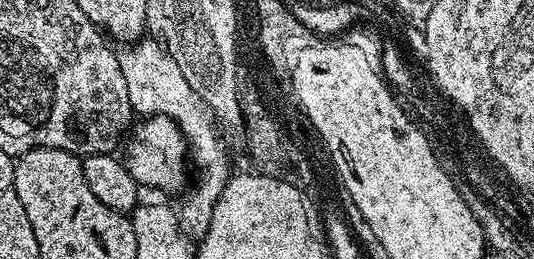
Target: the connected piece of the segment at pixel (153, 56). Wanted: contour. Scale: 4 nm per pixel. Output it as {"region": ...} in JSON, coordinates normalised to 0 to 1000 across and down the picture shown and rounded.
{"region":[[[275,139],[240,174],[232,193],[238,197],[223,208],[223,243],[227,293],[234,293],[234,340],[242,340],[242,402],[247,429],[260,448],[300,440],[322,456],[350,537],[354,610],[363,653],[365,641],[373,653],[373,691],[367,695],[365,722],[361,703],[356,730],[341,753],[343,784],[331,795],[335,861],[360,923],[371,927],[386,896],[391,849],[399,834],[399,803],[436,668],[412,498],[399,440],[388,425],[386,402],[354,340],[352,313],[339,293],[324,216],[313,208],[305,170],[288,162]]]}

